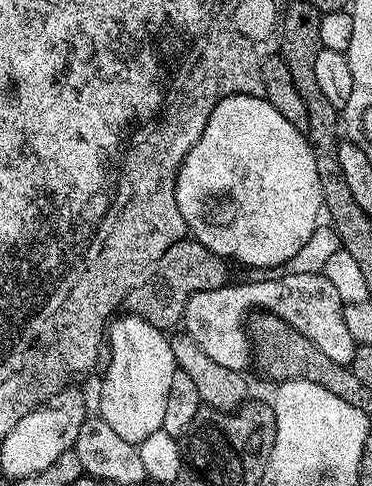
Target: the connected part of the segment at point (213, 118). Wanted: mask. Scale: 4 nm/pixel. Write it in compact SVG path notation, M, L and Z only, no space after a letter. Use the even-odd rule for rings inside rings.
M244 94L222 98L213 108L205 132L179 165L175 195L192 239L222 260L232 258L243 266L263 270L259 272L274 271L292 259L320 225L323 210L317 164L304 131L293 128L266 98Z

